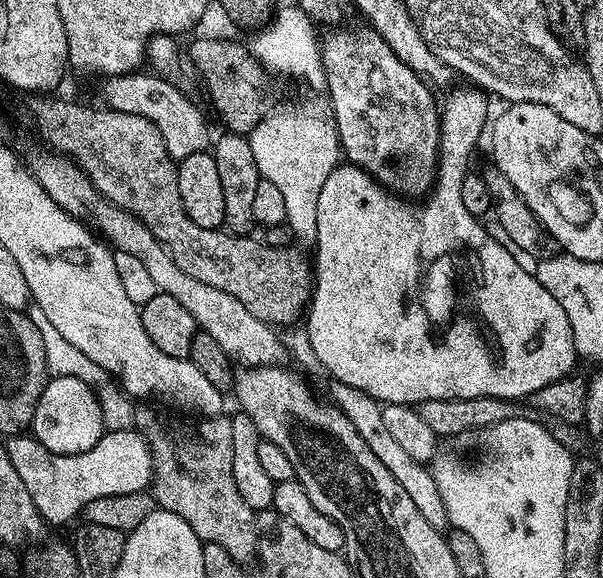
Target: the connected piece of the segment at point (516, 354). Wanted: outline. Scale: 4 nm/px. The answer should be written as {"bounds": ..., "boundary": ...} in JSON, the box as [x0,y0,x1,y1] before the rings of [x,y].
{"bounds":[306,86,578,406],"boundary":[[[467,86],[468,88],[453,87],[452,93],[448,96],[448,101],[443,101],[442,115],[440,117],[440,163],[436,170],[436,183],[434,191],[427,197],[428,204],[416,202],[409,202],[407,199],[401,198],[388,189],[381,186],[375,178],[368,172],[363,172],[361,168],[356,168],[350,163],[341,162],[336,165],[336,169],[330,174],[330,178],[326,178],[326,183],[322,185],[322,194],[318,194],[318,222],[316,223],[316,243],[314,251],[316,251],[316,260],[314,256],[314,287],[312,290],[312,299],[306,309],[306,320],[308,316],[308,344],[312,347],[314,355],[320,359],[320,364],[333,376],[333,381],[342,383],[348,388],[357,388],[366,394],[370,394],[376,400],[379,400],[381,405],[385,404],[411,404],[413,406],[420,405],[430,399],[472,399],[479,396],[493,396],[496,399],[508,400],[511,402],[519,402],[518,400],[530,398],[538,390],[542,390],[542,386],[550,386],[550,382],[558,382],[563,376],[573,375],[574,369],[572,368],[578,361],[578,353],[574,344],[574,334],[572,333],[570,320],[567,318],[566,313],[558,304],[558,299],[546,290],[542,283],[536,280],[535,275],[531,271],[528,272],[523,268],[521,261],[511,256],[501,245],[498,244],[487,232],[485,225],[474,214],[470,214],[470,210],[466,210],[465,204],[462,203],[462,178],[469,175],[470,168],[468,168],[468,159],[472,156],[472,151],[476,148],[476,143],[480,140],[480,135],[485,135],[486,125],[489,123],[490,115],[488,116],[488,100],[489,97],[485,95],[479,87]]]}

